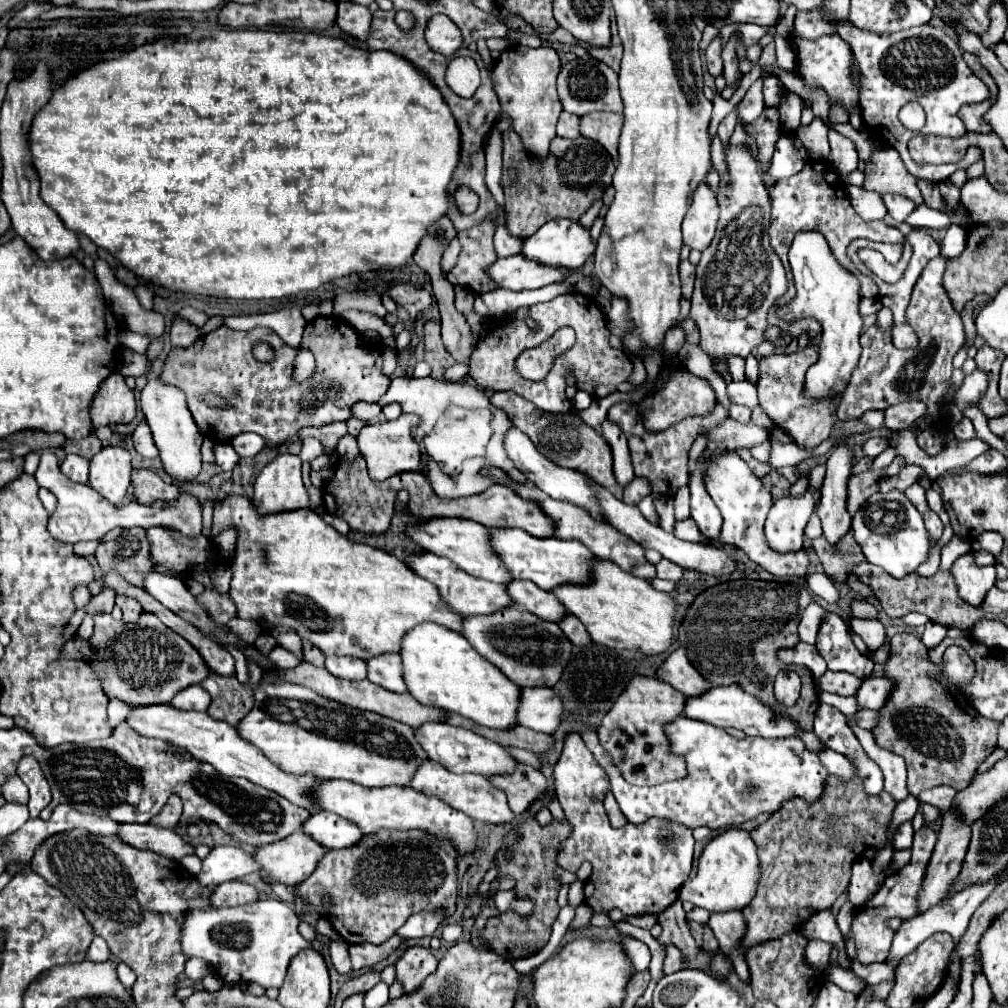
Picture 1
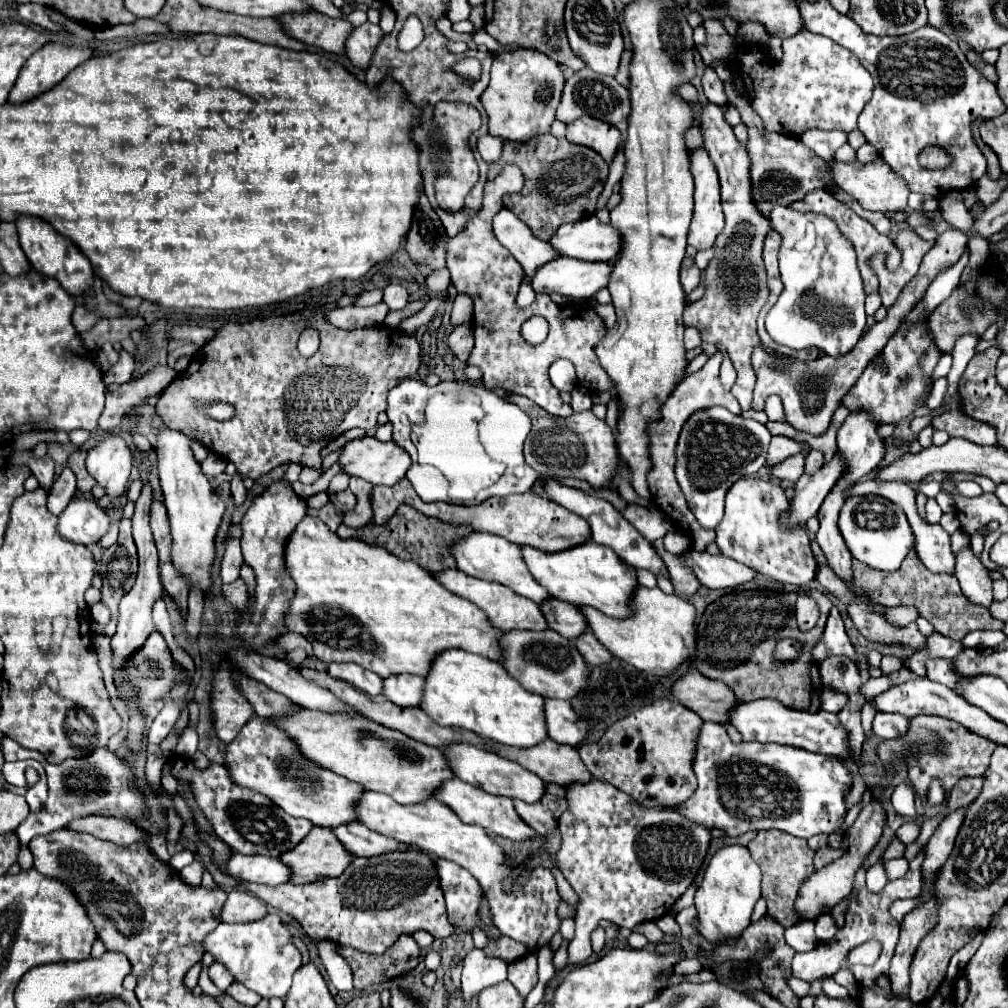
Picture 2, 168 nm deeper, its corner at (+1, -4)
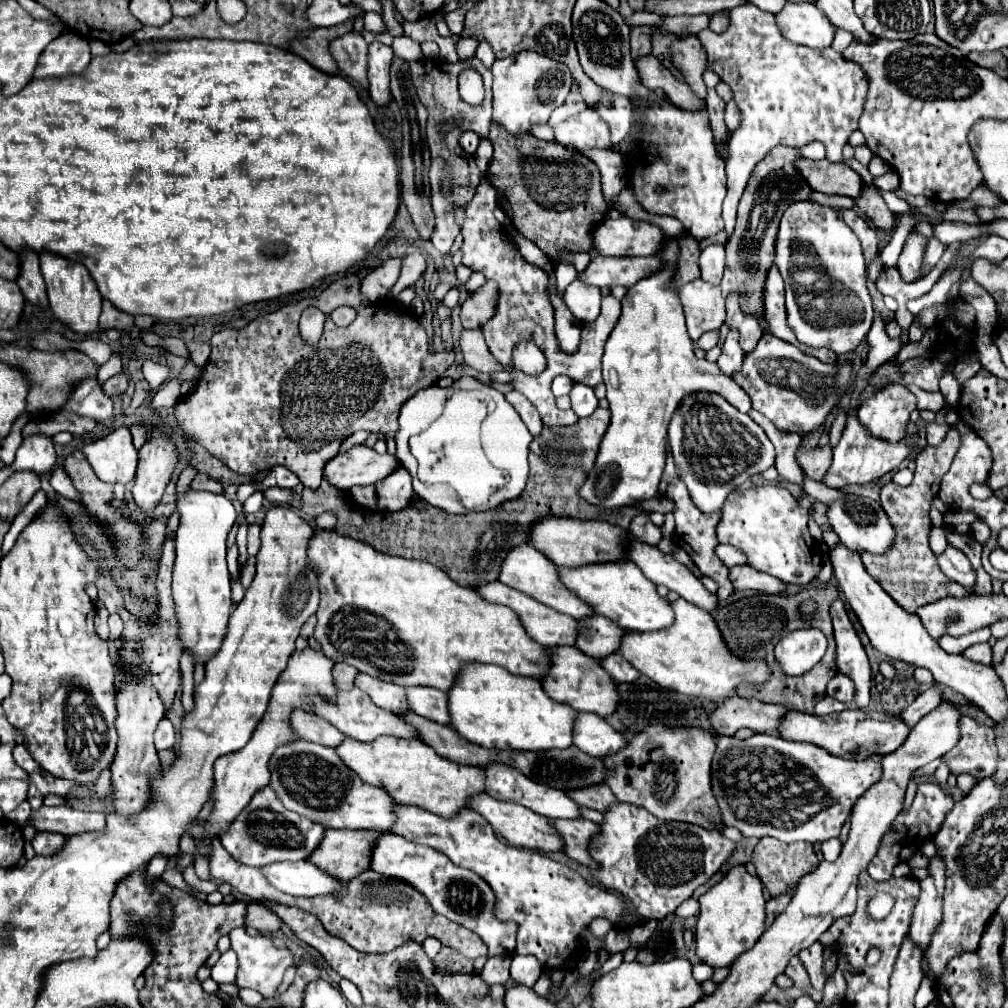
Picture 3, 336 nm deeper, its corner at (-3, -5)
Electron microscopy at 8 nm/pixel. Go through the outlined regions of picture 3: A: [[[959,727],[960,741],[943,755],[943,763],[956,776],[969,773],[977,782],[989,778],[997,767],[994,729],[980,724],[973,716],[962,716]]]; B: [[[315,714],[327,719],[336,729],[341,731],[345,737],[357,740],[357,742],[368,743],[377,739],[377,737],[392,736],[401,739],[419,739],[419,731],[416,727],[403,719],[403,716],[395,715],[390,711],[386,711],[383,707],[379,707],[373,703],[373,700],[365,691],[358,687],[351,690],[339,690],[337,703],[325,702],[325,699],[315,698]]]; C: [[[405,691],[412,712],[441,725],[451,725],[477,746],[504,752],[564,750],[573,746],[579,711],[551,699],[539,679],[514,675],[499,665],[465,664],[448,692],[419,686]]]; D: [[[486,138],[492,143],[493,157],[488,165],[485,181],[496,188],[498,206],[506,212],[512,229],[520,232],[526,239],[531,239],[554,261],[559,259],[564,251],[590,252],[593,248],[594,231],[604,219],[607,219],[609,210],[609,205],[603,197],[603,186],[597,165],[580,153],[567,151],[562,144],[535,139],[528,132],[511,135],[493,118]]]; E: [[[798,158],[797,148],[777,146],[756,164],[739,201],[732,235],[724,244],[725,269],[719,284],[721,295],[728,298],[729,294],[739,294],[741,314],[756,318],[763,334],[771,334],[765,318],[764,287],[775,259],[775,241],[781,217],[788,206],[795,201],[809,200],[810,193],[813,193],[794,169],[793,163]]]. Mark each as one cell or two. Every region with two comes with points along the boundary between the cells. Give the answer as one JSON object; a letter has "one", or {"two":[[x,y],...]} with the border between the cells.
{"A":"one","B":"one","C":{"two":[[447,692],[448,708],[449,723]]},"D":"one","E":"one"}

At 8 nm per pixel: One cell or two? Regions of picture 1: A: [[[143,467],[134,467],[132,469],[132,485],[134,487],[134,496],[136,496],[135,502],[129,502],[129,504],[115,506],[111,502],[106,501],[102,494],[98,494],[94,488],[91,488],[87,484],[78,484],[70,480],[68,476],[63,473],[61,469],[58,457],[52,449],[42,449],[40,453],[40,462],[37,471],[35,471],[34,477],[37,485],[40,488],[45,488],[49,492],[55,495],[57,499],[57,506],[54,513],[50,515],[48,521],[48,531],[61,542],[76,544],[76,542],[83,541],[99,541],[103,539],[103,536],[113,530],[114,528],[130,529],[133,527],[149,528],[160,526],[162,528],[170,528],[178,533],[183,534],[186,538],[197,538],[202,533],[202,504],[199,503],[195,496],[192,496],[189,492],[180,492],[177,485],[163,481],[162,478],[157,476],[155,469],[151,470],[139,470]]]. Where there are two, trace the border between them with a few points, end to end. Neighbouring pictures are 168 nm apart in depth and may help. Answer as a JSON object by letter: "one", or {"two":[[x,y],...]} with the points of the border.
{"A":{"two":[[181,492],[173,501],[158,500],[149,505],[136,501]]}}

